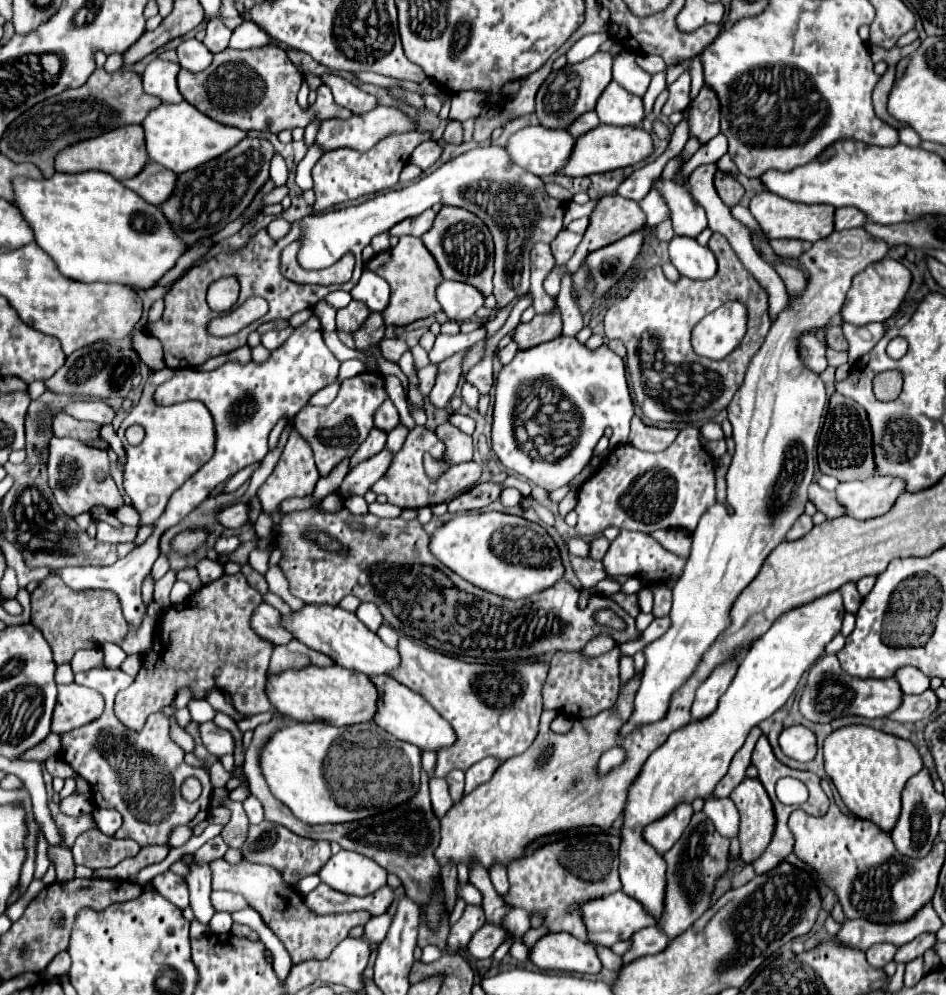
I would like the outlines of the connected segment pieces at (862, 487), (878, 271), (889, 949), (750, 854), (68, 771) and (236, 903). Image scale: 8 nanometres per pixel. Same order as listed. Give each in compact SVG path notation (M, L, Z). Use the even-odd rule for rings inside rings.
M873 476L867 480L843 482L837 486L837 500L847 508L847 516L875 518L889 512L905 492L905 480L895 476Z
M885 256L883 260L867 266L863 272L859 272L853 278L853 284L847 292L847 298L845 298L845 304L841 310L841 318L845 322L859 324L859 326L869 324L869 322L889 320L899 310L899 306L903 304L903 300L911 288L911 282L913 282L913 276L901 262Z
M873 944L865 954L867 954L867 962L873 968L885 968L885 964L889 964L895 956L897 948L893 944Z
M745 778L729 794L741 814L741 860L745 864L755 862L769 846L775 832L775 812L769 794L765 792L759 778Z
M49 758L47 762L45 762L45 766L47 766L47 772L51 774L51 776L59 776L59 778L67 778L67 776L77 776L77 772L63 760L63 758Z
M212 891L211 902L213 902L216 912L226 911L231 913L249 908L243 896L239 894L230 894L228 892Z

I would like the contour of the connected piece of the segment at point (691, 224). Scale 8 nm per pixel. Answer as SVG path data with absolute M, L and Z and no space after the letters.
M655 180L653 186L659 188L667 200L673 230L677 236L697 238L709 226L705 210L691 198L685 186L677 186L673 180Z

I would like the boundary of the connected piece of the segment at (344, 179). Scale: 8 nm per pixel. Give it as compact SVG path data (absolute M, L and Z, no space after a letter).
M413 132L413 134L391 134L381 144L373 146L369 152L357 152L353 148L337 148L329 150L319 158L313 166L313 190L315 190L315 204L313 210L321 212L325 208L343 204L347 200L355 200L367 194L375 194L381 190L391 190L399 182L401 170L409 164L411 152L421 144L431 140L431 132Z

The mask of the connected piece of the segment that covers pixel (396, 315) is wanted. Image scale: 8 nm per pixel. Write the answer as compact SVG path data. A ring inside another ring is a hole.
M401 236L399 244L395 248L389 248L383 252L383 266L377 270L377 274L387 280L391 286L391 296L387 308L381 312L385 326L397 326L403 328L415 320L435 316L441 312L441 306L437 302L437 286L443 282L443 274L437 266L437 260L433 254L425 248L423 240L417 236Z

